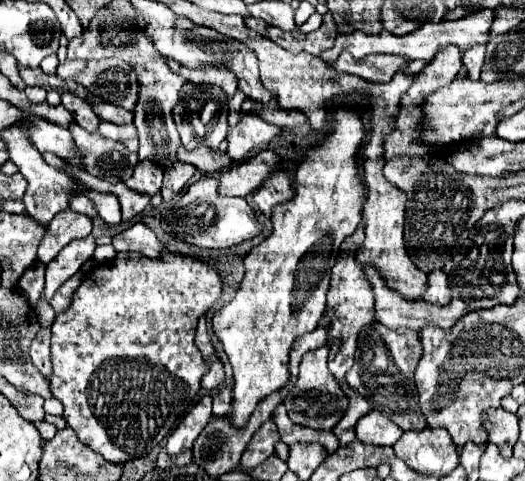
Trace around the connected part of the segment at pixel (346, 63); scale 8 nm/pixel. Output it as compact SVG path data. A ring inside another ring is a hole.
M342 53L336 63L332 63L334 69L338 71L346 71L352 75L358 75L362 79L368 81L376 81L376 83L390 83L394 73L406 65L408 59L400 57L400 55L386 55L386 53L372 53L366 55L364 59L354 59L350 53Z

